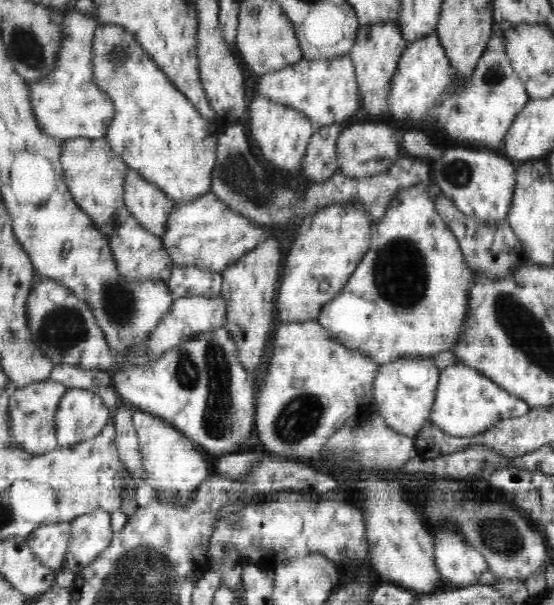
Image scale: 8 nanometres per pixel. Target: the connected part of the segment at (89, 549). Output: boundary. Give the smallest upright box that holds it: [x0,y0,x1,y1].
[63,508,114,574]

